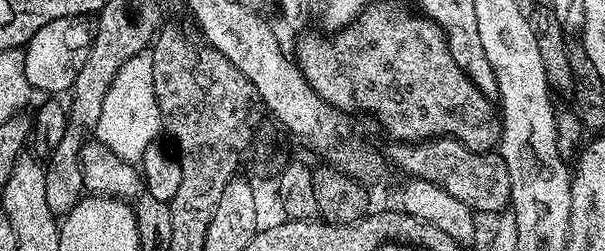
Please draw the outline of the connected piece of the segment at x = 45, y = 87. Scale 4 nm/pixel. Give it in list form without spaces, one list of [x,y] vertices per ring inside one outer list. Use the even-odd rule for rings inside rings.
[[[69,16],[54,18],[36,30],[29,42],[24,46],[25,77],[31,89],[40,89],[44,94],[62,94],[69,91],[80,72],[84,61],[88,58],[88,50],[94,41],[93,21],[89,17]]]

